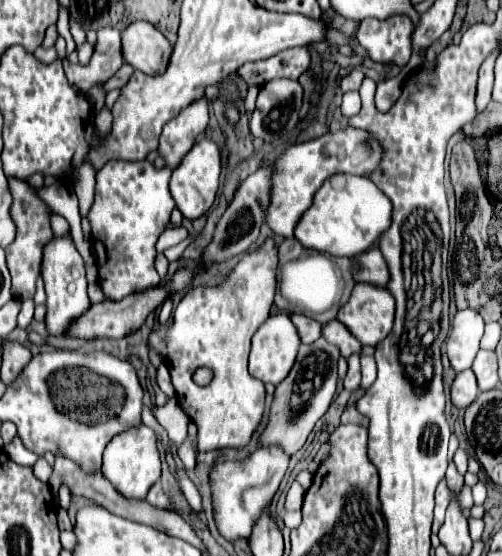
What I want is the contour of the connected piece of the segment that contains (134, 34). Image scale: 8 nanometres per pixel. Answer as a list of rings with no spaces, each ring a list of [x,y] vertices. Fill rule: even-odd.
[[[134,22],[122,32],[124,60],[148,76],[164,74],[170,64],[172,44],[148,22]]]

